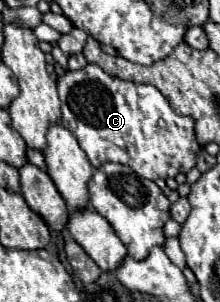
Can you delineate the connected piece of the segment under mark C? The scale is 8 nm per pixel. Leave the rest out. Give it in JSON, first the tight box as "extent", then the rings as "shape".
{"extent":[58,64,202,180],"shape":[[[88,64],[82,70],[66,72],[58,78],[58,96],[62,102],[62,126],[68,128],[80,148],[86,152],[90,164],[94,168],[102,166],[104,162],[118,162],[130,166],[136,174],[156,180],[156,178],[174,178],[178,172],[188,172],[196,166],[196,158],[202,152],[196,134],[194,134],[194,118],[178,116],[168,98],[152,84],[134,84],[120,80],[116,76],[106,74],[100,66]]]}

